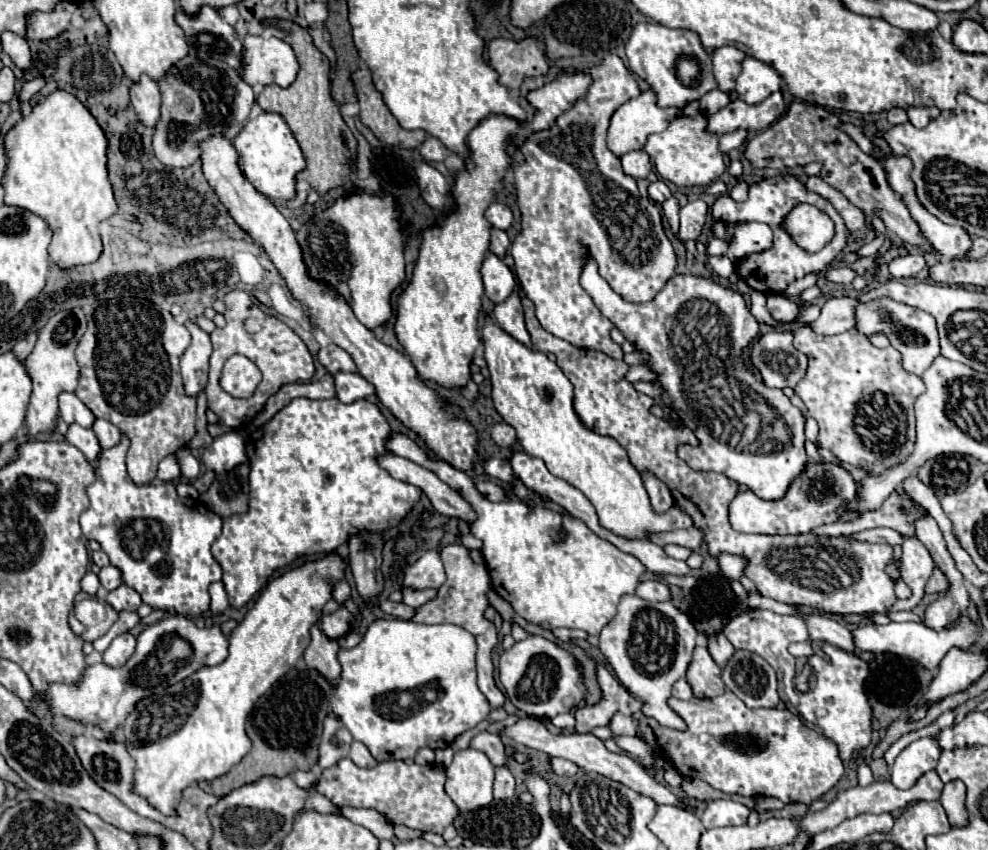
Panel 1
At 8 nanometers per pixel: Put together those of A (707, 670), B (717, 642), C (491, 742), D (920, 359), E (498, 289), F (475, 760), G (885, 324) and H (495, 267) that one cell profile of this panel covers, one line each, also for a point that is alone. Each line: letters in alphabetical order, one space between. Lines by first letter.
A
B
C
D G
E H
F

